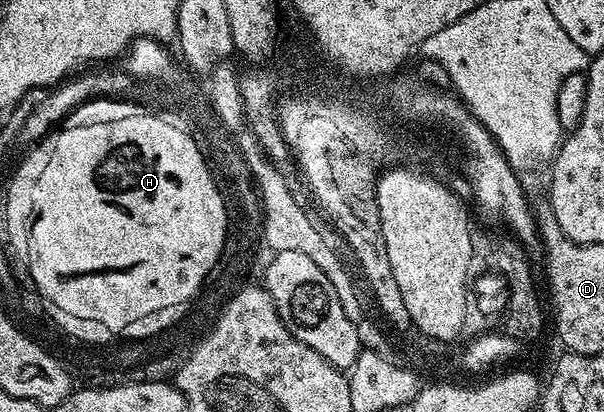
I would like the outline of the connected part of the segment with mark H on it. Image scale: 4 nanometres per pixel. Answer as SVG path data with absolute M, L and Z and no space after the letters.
M141 113L124 121L115 121L110 126L64 129L58 133L58 151L54 151L54 159L50 159L50 167L46 167L46 175L42 175L38 191L34 191L34 231L30 231L28 263L33 265L35 278L42 284L45 297L52 301L56 311L74 311L74 315L86 315L86 319L102 319L102 323L110 323L110 327L122 327L122 323L130 323L134 315L154 311L154 307L166 307L166 303L178 303L178 299L185 300L197 287L203 272L213 263L221 243L221 227L225 224L224 201L218 189L212 189L210 193L211 181L208 165L204 157L200 157L194 138L183 128L168 125L158 113Z

